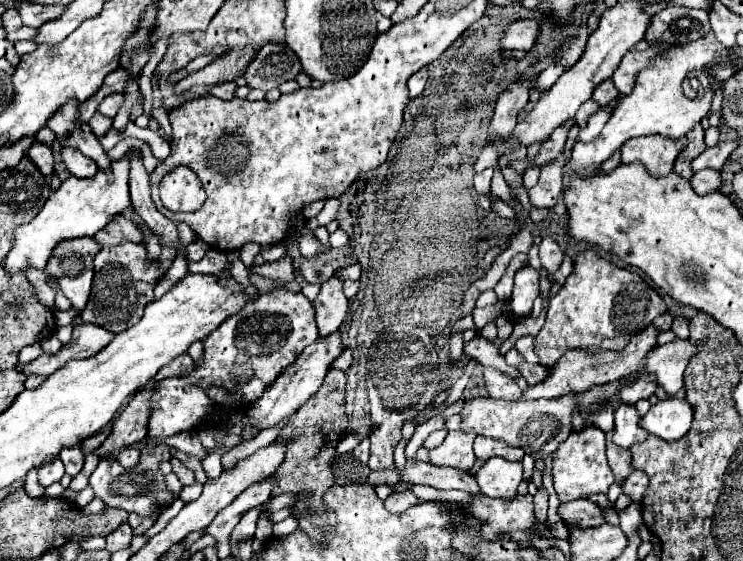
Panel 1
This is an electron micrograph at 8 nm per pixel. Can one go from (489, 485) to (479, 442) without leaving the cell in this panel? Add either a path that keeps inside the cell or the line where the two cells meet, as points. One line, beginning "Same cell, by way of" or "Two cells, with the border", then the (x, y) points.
Two cells, with the border (486, 460), (490, 459), (490, 457), (503, 457), (508, 461), (521, 462)

